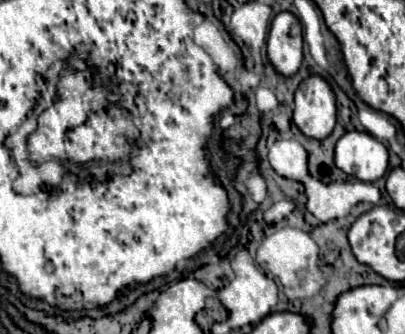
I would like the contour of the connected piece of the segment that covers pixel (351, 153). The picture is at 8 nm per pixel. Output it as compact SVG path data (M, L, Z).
M348 131L336 143L336 165L360 181L376 181L388 169L388 149L370 133Z

